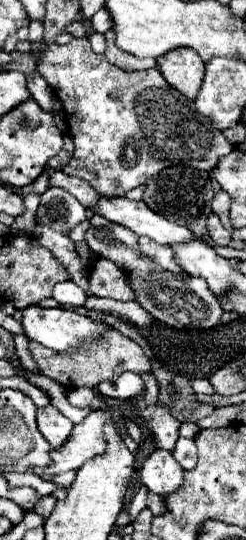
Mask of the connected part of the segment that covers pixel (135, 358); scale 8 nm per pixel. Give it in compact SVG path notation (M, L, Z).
M119 331L111 333L111 337L107 337L107 341L103 341L103 345L91 345L91 349L79 349L75 353L51 353L47 347L29 341L29 349L39 365L39 369L43 371L43 375L47 375L49 379L61 383L67 389L73 387L97 387L101 381L107 381L111 377L119 377L125 371L143 375L143 373L151 373L151 361L149 357L143 353L143 349L131 341L129 337L121 335Z

